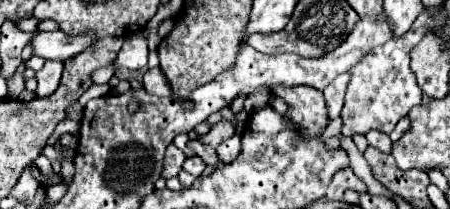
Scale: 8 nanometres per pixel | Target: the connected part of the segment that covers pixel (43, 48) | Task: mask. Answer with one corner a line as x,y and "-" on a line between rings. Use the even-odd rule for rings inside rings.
53,31
53,33
35,33
31,45
35,55
41,55
45,59
67,61
69,57
75,57
77,53
85,51
89,47
89,41
93,41
93,33
89,33
89,37
69,37
61,31

